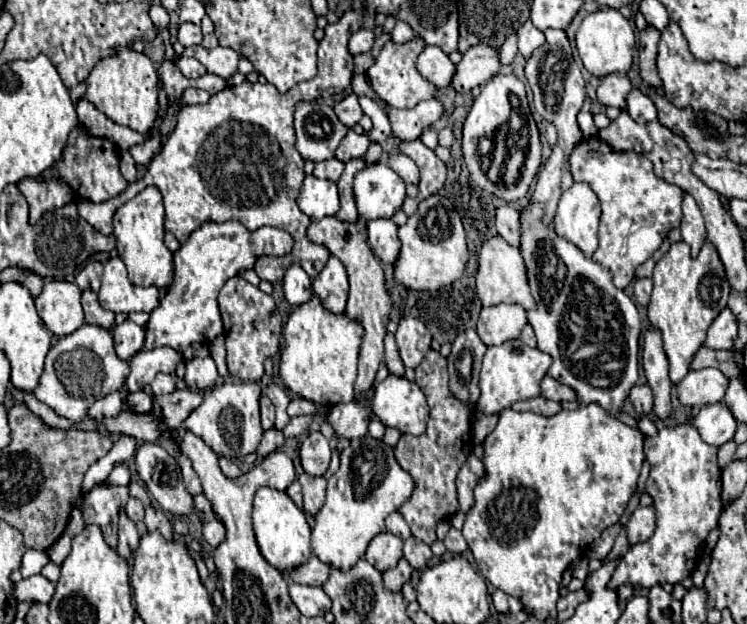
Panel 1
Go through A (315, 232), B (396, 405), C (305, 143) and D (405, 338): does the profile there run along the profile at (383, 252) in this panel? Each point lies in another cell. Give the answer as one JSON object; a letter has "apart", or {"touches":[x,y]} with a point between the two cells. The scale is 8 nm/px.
{"A":{"touches":[369,244]},"B":"apart","C":"apart","D":"apart"}

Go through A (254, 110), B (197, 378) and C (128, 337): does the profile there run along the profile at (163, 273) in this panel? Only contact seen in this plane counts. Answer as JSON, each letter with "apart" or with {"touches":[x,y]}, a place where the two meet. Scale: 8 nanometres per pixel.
{"A":{"touches":[135,196]},"B":"apart","C":"apart"}

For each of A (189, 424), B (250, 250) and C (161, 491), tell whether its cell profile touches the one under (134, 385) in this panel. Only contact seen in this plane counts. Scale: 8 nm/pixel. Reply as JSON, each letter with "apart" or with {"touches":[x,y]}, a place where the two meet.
{"A":"apart","B":{"touches":[164,347]},"C":"apart"}

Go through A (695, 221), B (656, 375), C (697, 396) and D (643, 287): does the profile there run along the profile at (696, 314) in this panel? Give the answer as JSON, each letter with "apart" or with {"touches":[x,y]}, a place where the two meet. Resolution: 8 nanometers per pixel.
{"A":{"touches":[690,247]},"B":{"touches":[664,351]},"C":{"touches":[682,378]},"D":{"touches":[651,292]}}

